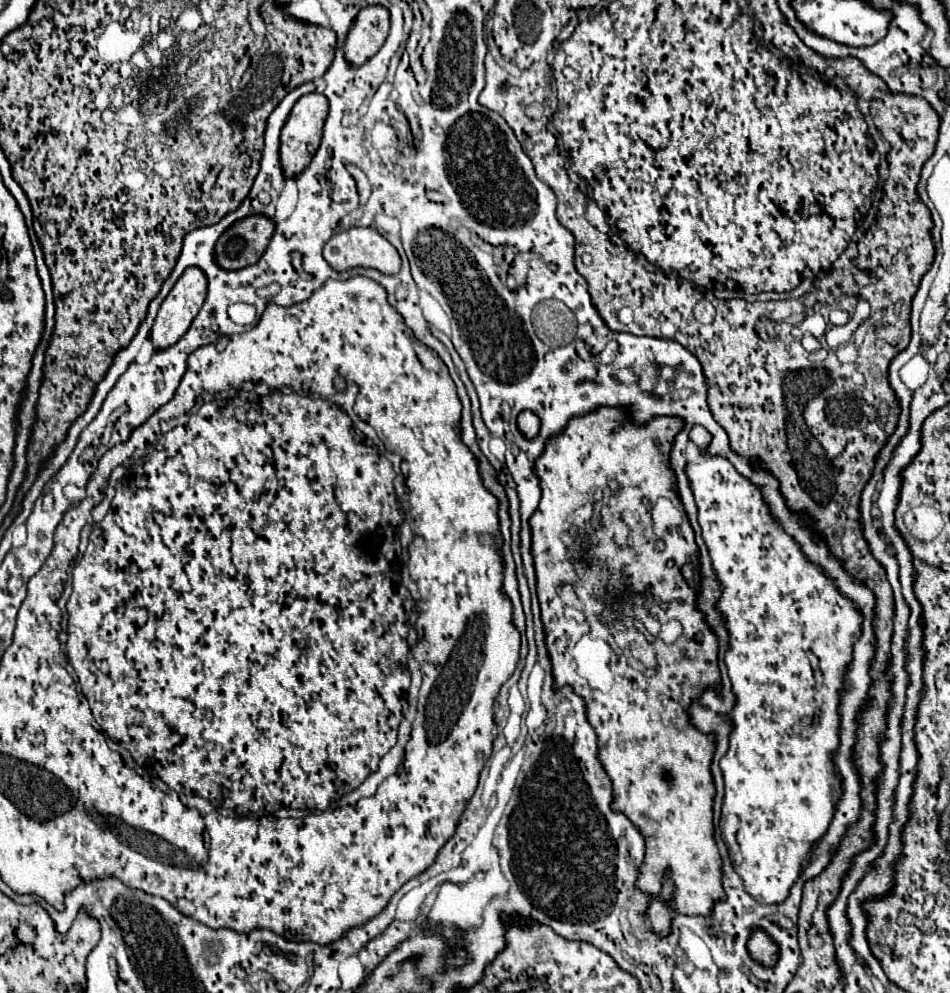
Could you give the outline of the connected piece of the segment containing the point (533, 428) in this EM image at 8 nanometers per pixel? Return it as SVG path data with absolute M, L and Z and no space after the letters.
M523 411L517 417L517 427L523 433L523 437L527 437L527 439L533 439L533 437L539 435L539 425L541 425L539 417L535 413L531 413L531 411Z

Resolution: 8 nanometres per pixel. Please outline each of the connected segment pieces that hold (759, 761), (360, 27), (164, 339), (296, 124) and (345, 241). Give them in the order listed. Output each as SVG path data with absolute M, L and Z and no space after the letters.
M709 455L701 463L687 461L685 473L699 509L703 541L721 585L721 597L715 607L721 611L729 631L725 665L733 685L735 705L729 711L733 723L729 749L719 759L719 767L725 783L723 813L737 815L739 831L737 826L731 826L731 823L735 825L732 818L723 817L720 821L722 838L730 859L737 866L735 871L743 879L745 891L753 899L777 905L787 899L791 887L809 865L811 849L827 833L837 801L843 795L841 777L833 761L841 733L837 707L845 691L843 679L853 659L853 645L863 631L863 615L859 607L837 589L835 581L825 575L817 563L805 557L801 545L771 515L761 487L737 473L727 457Z
M369 5L359 11L345 41L345 57L351 65L363 65L385 43L389 33L389 11L381 5Z
M185 269L179 281L173 285L151 327L151 341L155 349L175 345L179 337L189 329L191 321L203 307L207 297L207 277L201 269Z
M321 93L303 95L291 109L291 115L281 131L281 165L285 177L297 177L311 163L321 143L321 133L323 133L323 123L327 113L329 113L329 101Z
M353 227L341 233L335 233L323 249L323 257L335 271L347 271L351 267L373 267L385 275L393 275L401 269L401 257L397 249L372 227Z

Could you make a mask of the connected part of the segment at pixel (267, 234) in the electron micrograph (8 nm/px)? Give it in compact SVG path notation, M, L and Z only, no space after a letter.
M251 215L239 219L217 241L217 265L223 269L243 269L257 263L265 253L273 231L275 221L269 217Z

